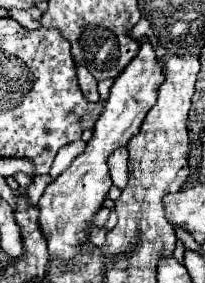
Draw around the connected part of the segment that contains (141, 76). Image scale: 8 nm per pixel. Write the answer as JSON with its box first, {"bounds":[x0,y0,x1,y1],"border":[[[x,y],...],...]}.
{"bounds":[39,41,163,261],"border":[[[143,41],[137,57],[115,79],[105,111],[101,113],[93,129],[93,139],[87,143],[85,151],[45,189],[43,197],[39,199],[39,223],[47,239],[49,260],[67,261],[75,257],[81,245],[87,241],[85,229],[93,225],[93,215],[101,209],[101,203],[105,201],[105,195],[113,185],[109,181],[107,157],[115,149],[125,147],[131,141],[131,137],[139,133],[141,121],[145,119],[145,113],[149,113],[149,109],[155,105],[157,89],[163,81],[163,65],[159,63],[155,49],[149,41]]]}

